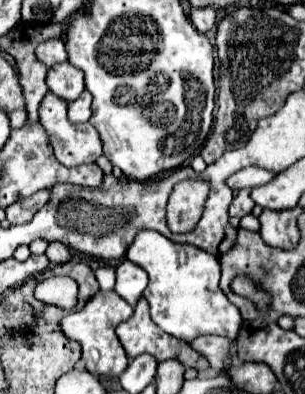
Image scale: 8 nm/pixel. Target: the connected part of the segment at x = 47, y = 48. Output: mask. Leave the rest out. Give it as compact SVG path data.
M55 38L55 40L47 40L43 42L37 50L35 50L35 56L39 62L43 62L47 68L57 64L57 62L63 62L67 60L67 52L65 52L65 46L63 46L63 38Z

